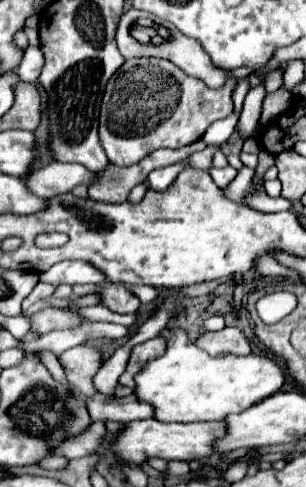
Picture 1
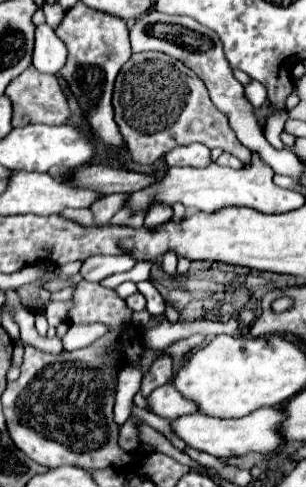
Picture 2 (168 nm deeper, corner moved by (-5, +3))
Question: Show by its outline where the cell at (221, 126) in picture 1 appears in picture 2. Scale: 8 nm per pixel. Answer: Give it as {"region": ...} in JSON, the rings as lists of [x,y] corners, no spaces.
{"region":[[[252,81],[250,85],[246,85],[246,87],[244,87],[244,95],[246,95],[248,103],[252,103],[254,109],[262,107],[264,101],[266,101],[266,89],[264,89],[264,85],[258,83],[258,81]]]}

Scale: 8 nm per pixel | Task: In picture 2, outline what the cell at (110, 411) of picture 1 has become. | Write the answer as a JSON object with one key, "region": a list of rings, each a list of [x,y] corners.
{"region":[[[164,385],[154,389],[148,397],[146,397],[146,405],[152,413],[166,417],[166,419],[178,419],[182,415],[190,415],[196,411],[196,405],[192,401],[186,401],[174,387]]]}

